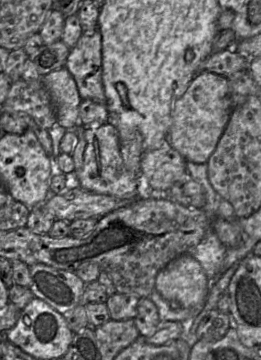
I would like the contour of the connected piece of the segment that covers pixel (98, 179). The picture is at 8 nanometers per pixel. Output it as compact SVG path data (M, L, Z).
M106 123L98 128L85 128L83 167L77 174L79 185L97 194L111 195L120 199L141 199L138 197L137 174L126 169L120 154L120 139L118 130Z

